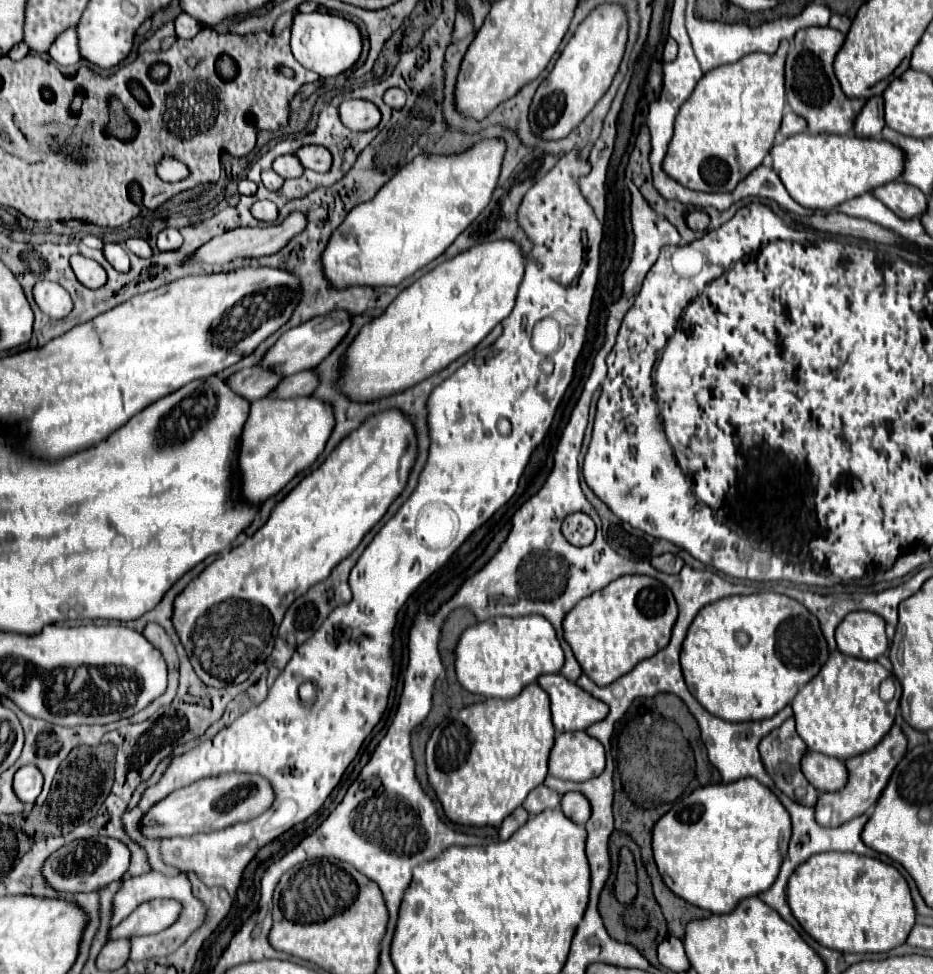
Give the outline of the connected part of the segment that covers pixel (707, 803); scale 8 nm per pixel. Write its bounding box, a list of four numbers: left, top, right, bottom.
[653,777,791,913]

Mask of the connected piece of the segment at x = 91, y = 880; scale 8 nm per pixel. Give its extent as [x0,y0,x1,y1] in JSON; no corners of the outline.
[43,837,131,893]

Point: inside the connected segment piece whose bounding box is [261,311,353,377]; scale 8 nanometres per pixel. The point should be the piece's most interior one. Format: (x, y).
(306, 346)

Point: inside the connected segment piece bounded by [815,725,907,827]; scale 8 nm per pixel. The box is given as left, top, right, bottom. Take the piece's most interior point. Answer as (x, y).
(869, 773)

